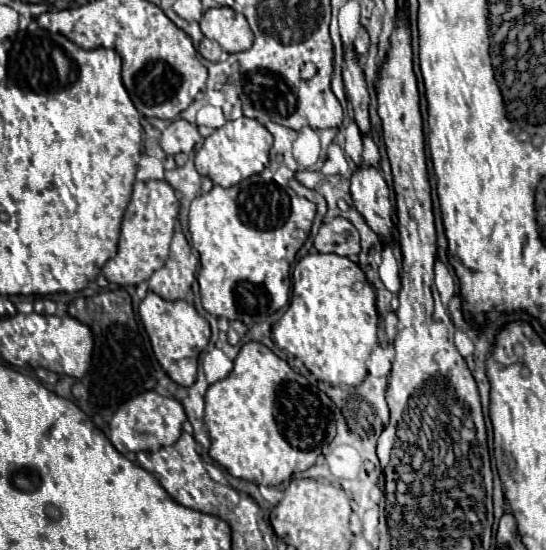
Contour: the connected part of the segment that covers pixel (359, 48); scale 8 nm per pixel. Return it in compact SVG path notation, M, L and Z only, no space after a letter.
M362 27L360 33L358 33L358 37L356 37L356 41L354 41L354 53L356 53L356 57L366 55L368 53L368 47L370 47L370 39L368 39L366 29Z

